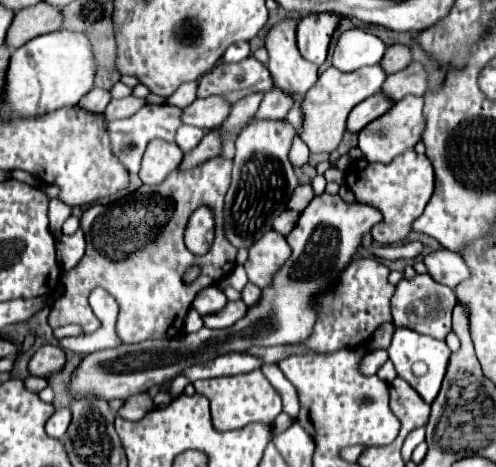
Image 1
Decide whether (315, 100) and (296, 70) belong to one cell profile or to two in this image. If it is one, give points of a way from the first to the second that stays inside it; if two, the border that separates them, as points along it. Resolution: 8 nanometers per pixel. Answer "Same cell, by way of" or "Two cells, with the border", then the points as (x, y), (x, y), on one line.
Two cells, with the border (298, 133), (301, 131), (304, 121), (304, 116), (301, 112), (302, 99), (308, 93), (309, 88), (314, 87), (317, 83), (318, 76)

